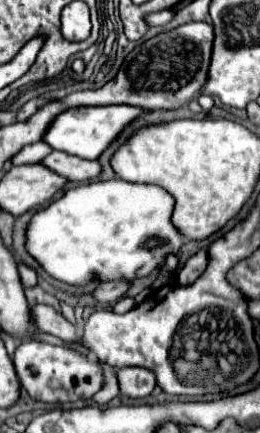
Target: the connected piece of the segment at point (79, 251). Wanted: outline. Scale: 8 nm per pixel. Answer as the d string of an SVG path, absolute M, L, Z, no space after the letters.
M110 179L70 187L60 199L32 215L26 227L26 251L52 279L68 285L88 285L94 279L116 281L146 277L166 259L166 255L178 253L184 243L184 237L170 221L172 209L174 197L158 185Z

